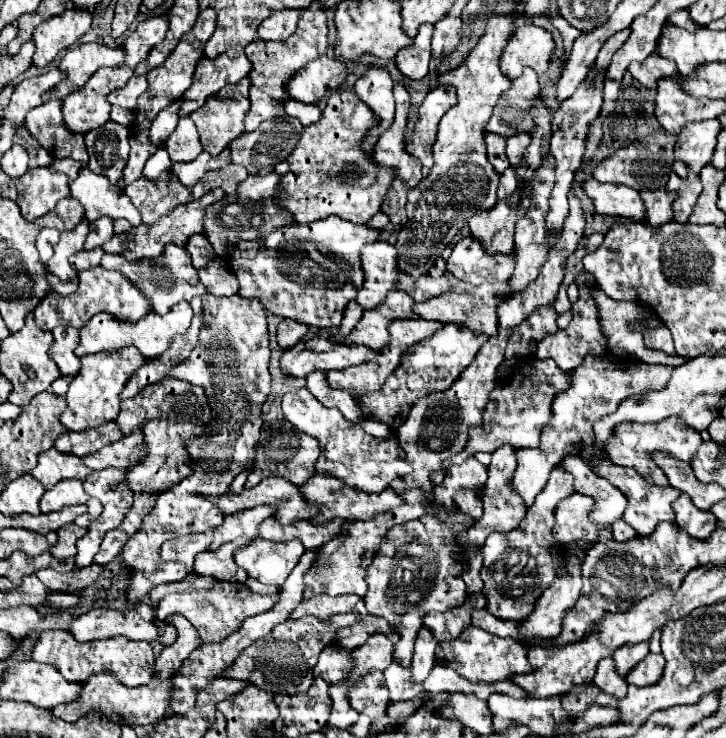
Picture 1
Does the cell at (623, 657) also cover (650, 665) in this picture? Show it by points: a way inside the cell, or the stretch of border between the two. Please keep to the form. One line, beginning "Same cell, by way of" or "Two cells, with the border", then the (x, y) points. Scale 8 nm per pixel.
Two cells, with the border (625, 677), (650, 653)

